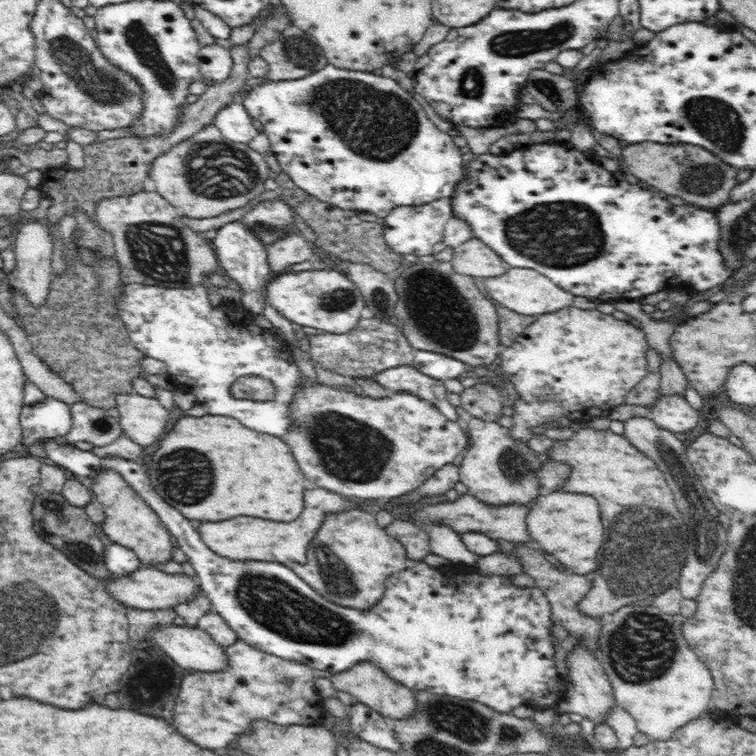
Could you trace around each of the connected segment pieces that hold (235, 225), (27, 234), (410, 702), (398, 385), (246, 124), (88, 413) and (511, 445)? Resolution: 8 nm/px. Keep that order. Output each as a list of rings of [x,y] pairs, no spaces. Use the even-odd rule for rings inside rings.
[[[233,221],[216,229],[216,236],[211,244],[216,256],[218,256],[219,266],[222,266],[224,270],[228,270],[230,279],[234,278],[242,286],[242,292],[244,292],[241,303],[242,309],[250,314],[254,312],[254,315],[260,315],[262,306],[264,306],[260,286],[264,286],[266,280],[270,280],[271,272],[264,243],[241,221]]]
[[[43,220],[30,221],[23,225],[18,225],[12,236],[11,248],[14,252],[15,266],[14,270],[8,274],[10,287],[14,288],[14,293],[19,292],[35,306],[46,304],[50,294],[50,286],[54,273],[52,272],[52,237],[48,227],[44,225]]]
[[[362,661],[351,669],[342,673],[332,673],[330,678],[337,691],[344,691],[350,694],[351,700],[369,706],[372,710],[379,712],[388,720],[410,720],[418,709],[418,702],[415,701],[415,694],[412,689],[396,684],[392,678],[386,677],[382,669],[378,669],[372,661]]]
[[[403,365],[380,371],[375,380],[389,392],[409,392],[435,405],[450,421],[456,421],[455,406],[446,399],[443,380],[422,374],[417,368]]]
[[[239,101],[219,110],[213,124],[220,129],[224,138],[240,144],[248,144],[258,134],[252,117]]]
[[[84,401],[70,405],[72,428],[60,443],[72,445],[75,442],[90,442],[95,447],[104,447],[123,436],[123,429],[116,418],[108,415],[103,408],[90,406]]]
[[[468,417],[467,423],[466,434],[472,443],[463,454],[458,473],[470,495],[492,506],[502,506],[512,502],[528,503],[543,494],[536,472],[549,460],[547,455],[536,454],[527,444],[512,440],[508,428],[498,423],[485,422],[475,417]]]

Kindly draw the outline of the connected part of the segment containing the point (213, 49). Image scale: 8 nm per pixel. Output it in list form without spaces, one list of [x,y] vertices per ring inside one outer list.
[[[214,43],[199,50],[199,69],[204,79],[214,82],[227,81],[233,64],[231,49]]]

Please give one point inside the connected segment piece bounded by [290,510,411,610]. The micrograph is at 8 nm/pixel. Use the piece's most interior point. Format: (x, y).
(353, 556)

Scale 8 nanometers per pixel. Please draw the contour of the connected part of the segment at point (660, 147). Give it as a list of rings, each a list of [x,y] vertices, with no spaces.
[[[644,141],[638,145],[625,146],[621,150],[620,161],[636,178],[655,186],[662,195],[678,196],[687,203],[705,209],[725,205],[731,188],[737,185],[736,170],[698,145],[676,146],[676,143],[654,144]]]

